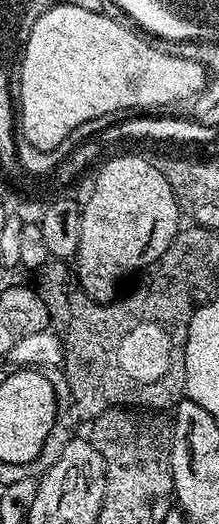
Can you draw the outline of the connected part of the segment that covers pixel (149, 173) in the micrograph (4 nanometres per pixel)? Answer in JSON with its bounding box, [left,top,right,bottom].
[75,155,177,302]

